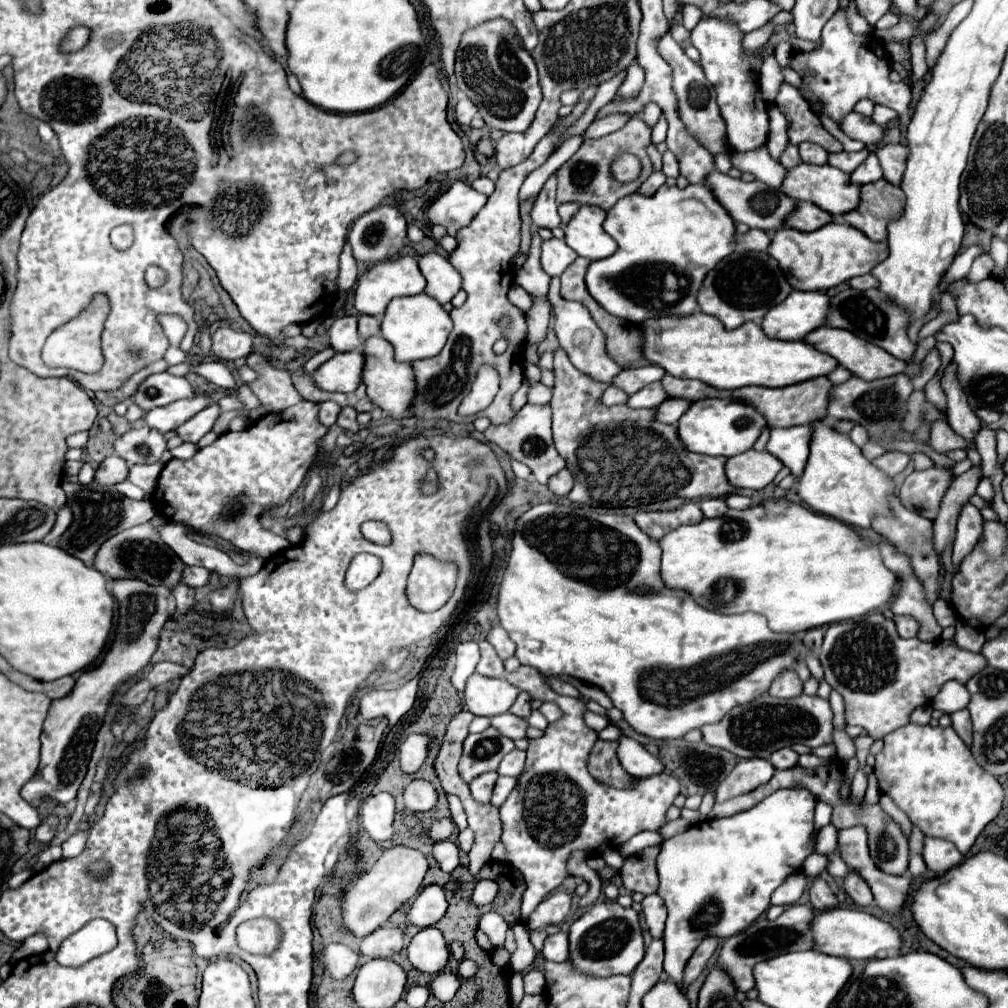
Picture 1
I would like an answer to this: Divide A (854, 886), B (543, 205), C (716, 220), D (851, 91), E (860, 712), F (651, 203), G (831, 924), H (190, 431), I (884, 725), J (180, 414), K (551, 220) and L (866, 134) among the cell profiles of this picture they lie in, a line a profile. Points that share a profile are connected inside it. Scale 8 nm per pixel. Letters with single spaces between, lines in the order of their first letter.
A
B K
C F
D
E I
G
H
J
L

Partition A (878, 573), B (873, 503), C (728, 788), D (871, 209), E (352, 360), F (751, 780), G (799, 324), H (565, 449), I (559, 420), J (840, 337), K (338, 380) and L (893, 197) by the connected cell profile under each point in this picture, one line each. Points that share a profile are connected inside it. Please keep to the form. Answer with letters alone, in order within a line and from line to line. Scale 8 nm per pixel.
A
B
C F
D L
E K
G
H I
J

